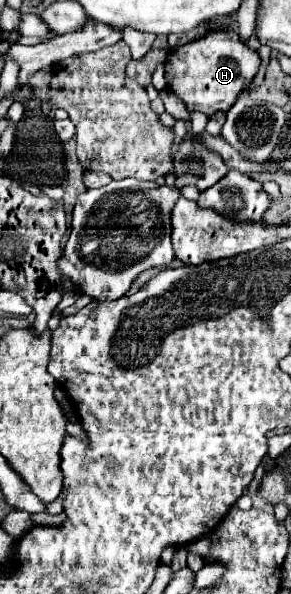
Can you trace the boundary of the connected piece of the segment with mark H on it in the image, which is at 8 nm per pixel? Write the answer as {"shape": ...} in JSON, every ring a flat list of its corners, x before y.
{"shape":[[231,30,209,31,205,37,169,51,169,57,165,61,165,79,167,79,167,87,185,103,187,111,201,111,207,117,211,117,217,111,227,111,237,101,239,93,251,85,253,77,259,71,259,65,261,65,259,55,251,51,243,41,239,41,235,32]]}

